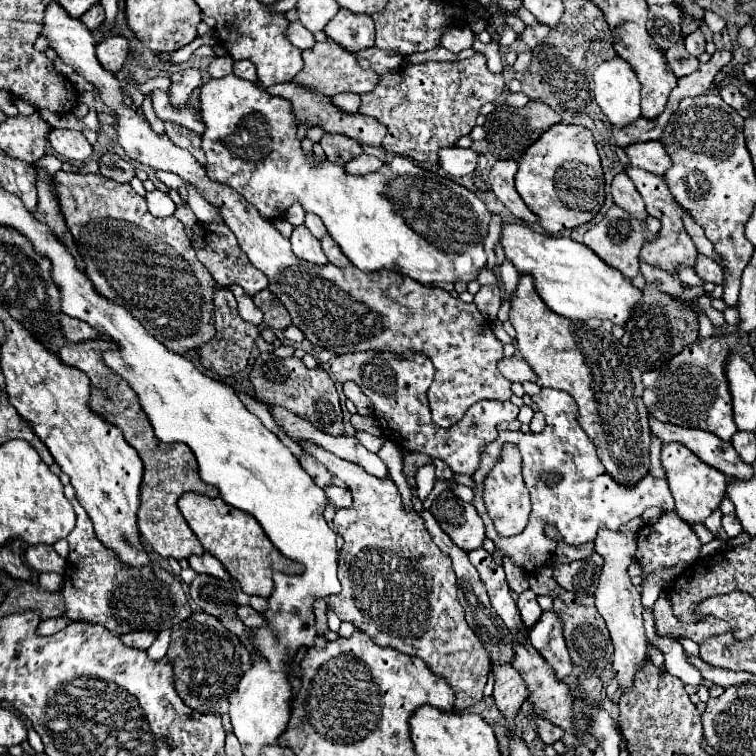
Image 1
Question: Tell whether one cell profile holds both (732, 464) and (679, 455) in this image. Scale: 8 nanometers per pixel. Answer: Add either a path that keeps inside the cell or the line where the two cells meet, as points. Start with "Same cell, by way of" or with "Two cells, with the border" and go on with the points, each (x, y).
Two cells, with the border (663, 444), (682, 443), (707, 466), (721, 471), (728, 479)

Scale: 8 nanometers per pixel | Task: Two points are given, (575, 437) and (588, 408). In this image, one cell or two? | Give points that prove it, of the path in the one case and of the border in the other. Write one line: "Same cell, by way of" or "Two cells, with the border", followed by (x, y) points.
Two cells, with the border (541, 388), (559, 389), (574, 398), (579, 426), (582, 427), (586, 435), (594, 442), (598, 457), (606, 468), (607, 474), (612, 478)

